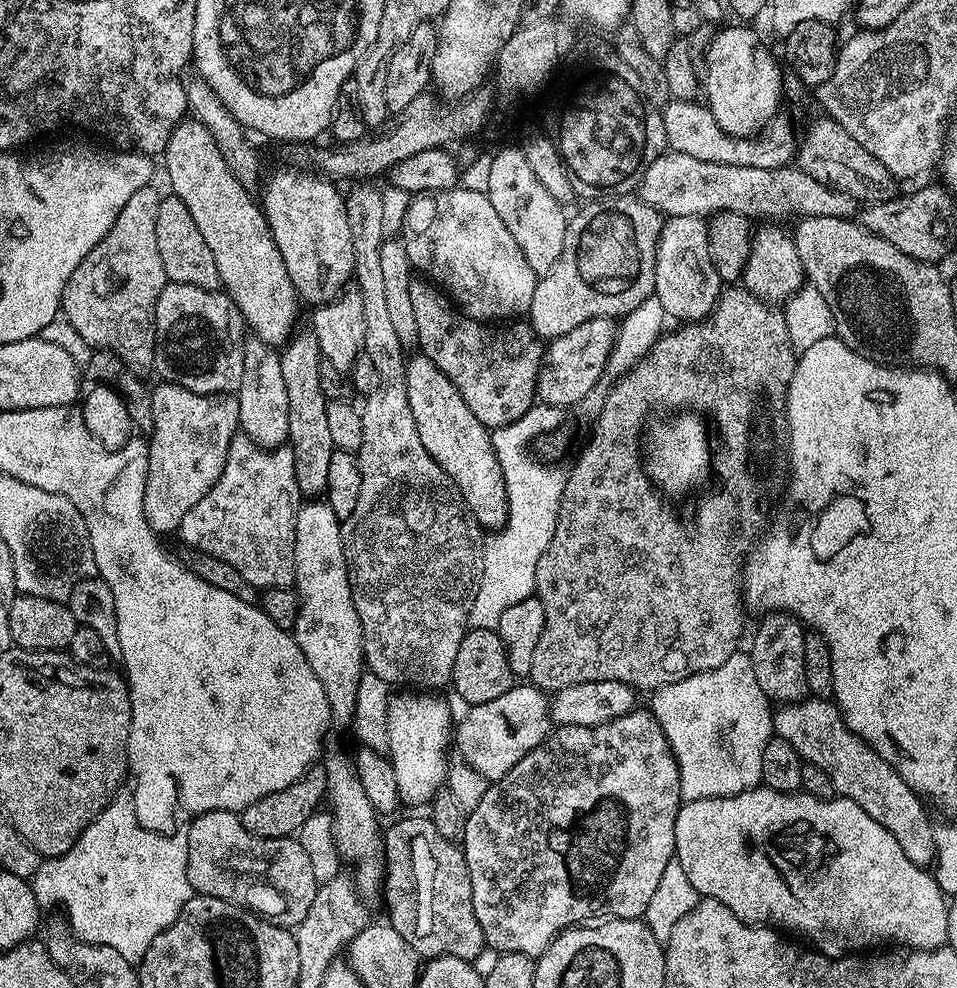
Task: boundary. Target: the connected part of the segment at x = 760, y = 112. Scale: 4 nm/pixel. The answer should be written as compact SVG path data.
M740 26L744 28L724 28L715 33L712 41L709 44L708 53L706 53L706 76L702 81L702 92L706 97L708 95L708 100L706 99L706 107L714 114L714 122L718 122L718 126L722 130L726 130L726 134L731 136L754 136L763 133L765 129L769 127L770 121L777 115L776 107L779 106L780 100L782 101L782 71L776 66L775 60L772 58L771 54L768 53L768 48L766 45L760 41L760 36L756 32L751 32L751 27Z

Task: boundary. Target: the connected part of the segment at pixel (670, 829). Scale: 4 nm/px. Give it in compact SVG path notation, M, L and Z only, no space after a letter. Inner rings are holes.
M637 706L624 716L614 718L605 724L590 726L570 726L561 724L543 740L538 747L530 750L518 766L514 766L501 780L489 783L478 806L468 812L466 834L462 841L464 861L470 874L470 890L474 902L474 918L482 926L484 943L493 953L526 954L538 958L551 945L561 932L579 925L581 922L592 922L597 918L630 918L643 917L646 906L654 890L658 890L658 881L666 871L666 866L674 860L676 843L674 842L674 822L682 803L680 795L680 771L676 756L672 753L670 742L662 726L651 711Z

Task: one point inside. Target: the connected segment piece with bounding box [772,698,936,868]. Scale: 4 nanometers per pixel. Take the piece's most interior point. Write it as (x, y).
(814, 726)

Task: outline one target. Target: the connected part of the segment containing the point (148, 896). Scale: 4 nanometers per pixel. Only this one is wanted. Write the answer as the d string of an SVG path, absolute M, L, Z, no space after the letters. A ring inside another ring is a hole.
M121 790L92 819L90 826L82 830L78 842L74 842L66 854L49 856L41 863L30 881L32 892L41 909L64 908L72 935L88 944L101 943L102 936L92 932L92 927L96 919L107 918L104 908L109 908L113 916L112 936L104 936L102 942L118 950L122 958L139 962L148 948L149 937L157 936L162 928L170 926L194 894L192 879L188 877L187 839L172 839L176 838L141 826L131 791ZM136 900L152 900L148 904L148 916L140 912L132 916L131 908Z

